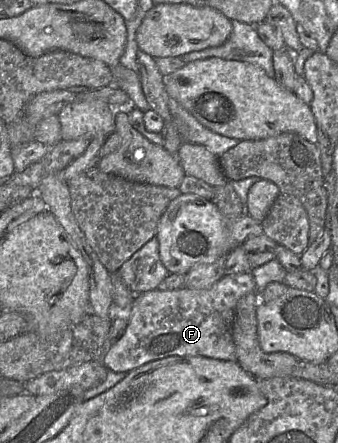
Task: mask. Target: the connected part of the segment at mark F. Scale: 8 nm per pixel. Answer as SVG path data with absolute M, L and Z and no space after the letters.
M251 273L224 275L208 289L180 288L161 291L158 289L136 294L131 305L129 323L122 336L102 357L108 371L128 373L149 362L172 356L202 356L223 361L237 362L236 348L232 337L232 326L238 301L256 290Z

